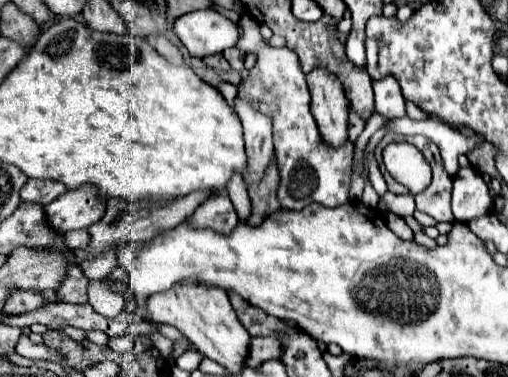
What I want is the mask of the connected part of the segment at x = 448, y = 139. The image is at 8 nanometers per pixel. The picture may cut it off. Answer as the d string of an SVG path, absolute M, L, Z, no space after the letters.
M409 117L403 119L391 119L385 123L385 129L395 135L425 135L429 137L439 149L445 163L445 171L449 177L455 175L455 161L459 153L469 153L479 141L483 141L481 135L465 137L457 129L449 127L447 123L441 123L439 119L425 119L425 121L413 121Z

